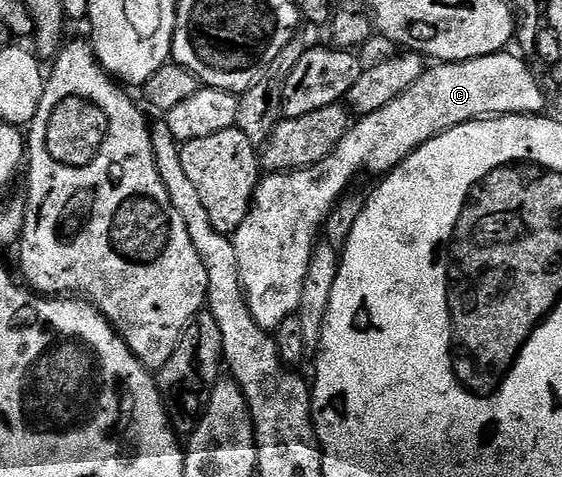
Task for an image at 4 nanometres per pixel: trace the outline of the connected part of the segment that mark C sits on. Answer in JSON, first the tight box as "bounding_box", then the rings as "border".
{"bounding_box":[231,53,544,332],"border":[[[508,53],[491,54],[465,62],[429,65],[424,75],[414,84],[410,84],[410,88],[406,88],[402,96],[390,100],[386,108],[378,108],[378,112],[363,115],[356,120],[360,122],[353,121],[346,136],[342,136],[342,140],[334,148],[334,152],[326,156],[326,160],[305,170],[272,172],[261,177],[246,220],[242,220],[235,234],[231,235],[234,248],[238,252],[240,285],[244,288],[244,299],[248,301],[250,312],[261,328],[275,332],[287,317],[299,311],[302,280],[306,280],[306,268],[310,268],[310,256],[318,245],[328,214],[335,208],[337,202],[349,193],[351,186],[348,185],[359,174],[369,170],[372,174],[387,176],[422,144],[467,122],[510,114],[536,116],[543,111],[540,109],[544,106],[544,94],[540,91],[539,80],[532,75],[522,59]]]}

